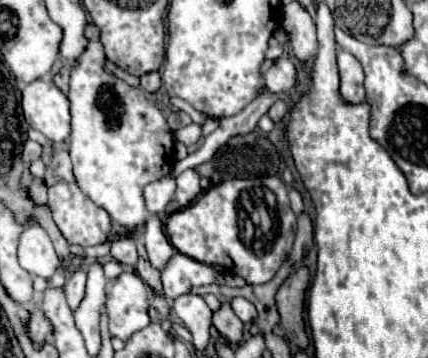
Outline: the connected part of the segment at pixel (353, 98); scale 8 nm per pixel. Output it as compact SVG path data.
M338 50L340 94L346 102L364 102L364 70L360 62L346 50Z

